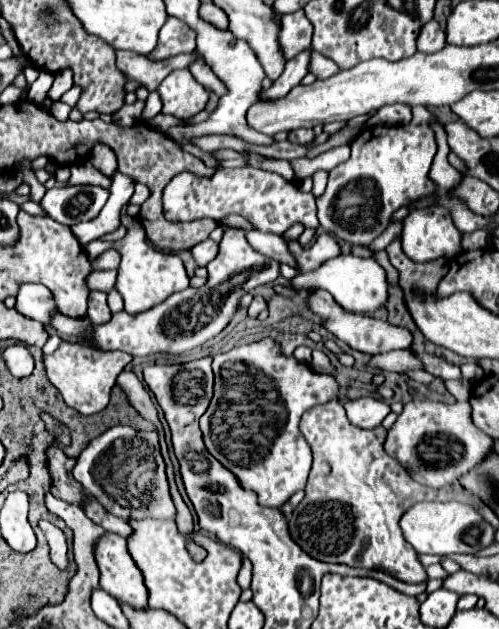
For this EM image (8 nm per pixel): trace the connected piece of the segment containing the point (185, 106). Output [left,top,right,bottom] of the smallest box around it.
[157,70,209,118]

